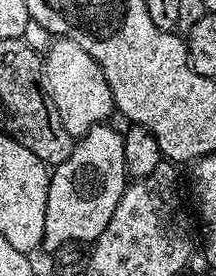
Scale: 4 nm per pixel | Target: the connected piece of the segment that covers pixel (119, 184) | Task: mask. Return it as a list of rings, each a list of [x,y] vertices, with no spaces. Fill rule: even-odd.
[[[112,123],[90,127],[90,131],[73,144],[70,159],[51,170],[43,248],[55,251],[72,242],[96,242],[102,231],[106,231],[106,223],[110,223],[110,215],[114,215],[114,207],[118,207],[125,188],[124,133]]]

